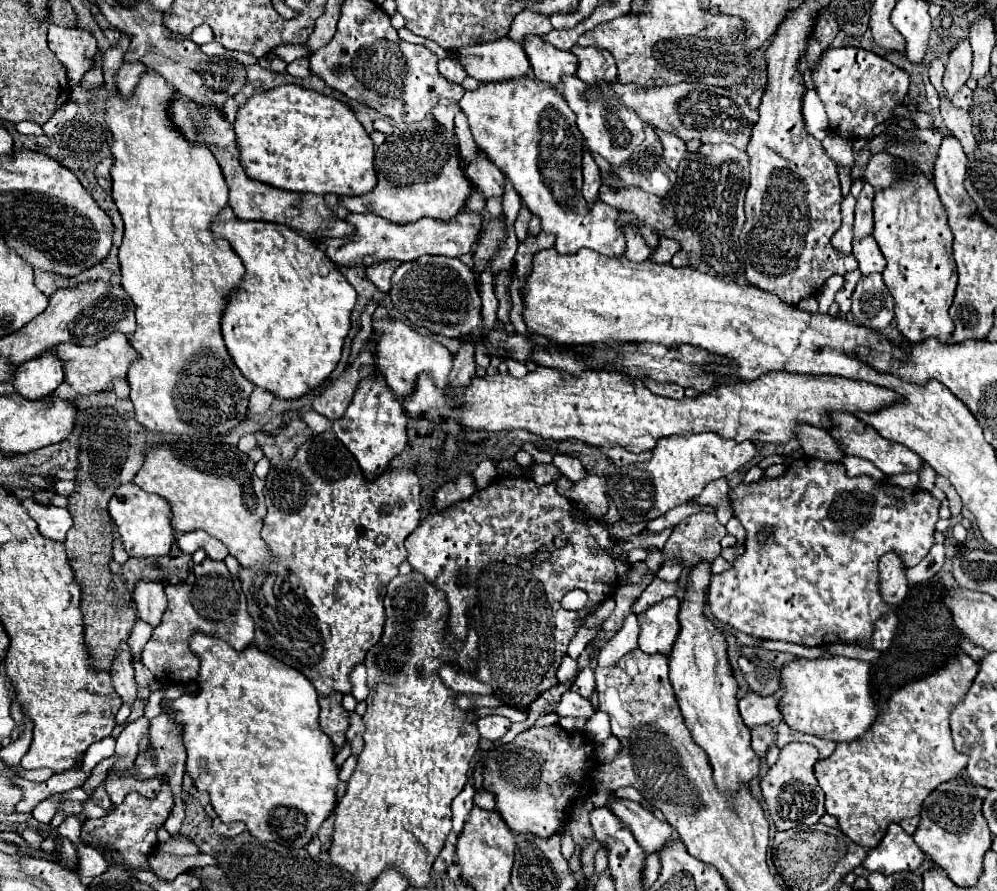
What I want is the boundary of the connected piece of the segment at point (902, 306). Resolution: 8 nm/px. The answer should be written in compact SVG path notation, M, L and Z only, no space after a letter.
M906 161L912 175L904 175L894 179L886 189L876 191L872 207L874 207L874 239L886 257L888 265L884 269L884 283L894 297L894 315L896 327L906 337L908 343L920 343L924 339L936 337L940 343L950 343L954 333L954 323L948 315L948 309L954 299L954 289L958 283L956 263L952 261L952 231L946 225L946 211L934 187L934 181L924 175L914 163Z

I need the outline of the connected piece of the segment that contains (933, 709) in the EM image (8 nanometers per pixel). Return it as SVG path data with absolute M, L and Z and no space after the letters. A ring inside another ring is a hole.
M962 651L954 653L954 659L948 661L940 671L896 689L864 735L850 743L838 743L836 751L828 759L822 759L814 765L818 785L826 795L826 813L838 819L840 829L852 841L858 841L862 847L872 849L882 841L890 823L898 823L906 817L918 815L924 797L928 797L928 793L932 793L936 785L954 779L966 767L968 757L956 753L952 747L948 713L952 713L956 701L960 701L960 697L970 689L978 669L980 663L974 661L970 655Z

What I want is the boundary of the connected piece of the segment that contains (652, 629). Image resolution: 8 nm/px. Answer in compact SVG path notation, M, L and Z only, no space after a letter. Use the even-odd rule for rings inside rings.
M670 597L660 601L658 605L654 605L652 609L644 611L638 617L638 623L640 623L638 647L644 653L668 655L672 651L672 645L680 631L678 609L680 609L678 597Z

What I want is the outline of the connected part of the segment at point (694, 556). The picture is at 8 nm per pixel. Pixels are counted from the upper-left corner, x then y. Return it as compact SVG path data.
M696 513L680 521L662 549L662 563L678 559L682 567L692 567L702 559L716 559L722 551L720 539L726 529L718 523L714 513Z

